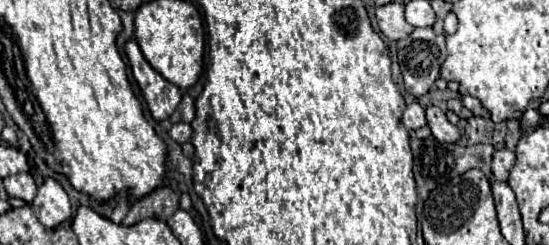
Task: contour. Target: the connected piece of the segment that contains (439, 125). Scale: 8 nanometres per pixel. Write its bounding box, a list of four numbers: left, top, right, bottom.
[425,107,461,143]

